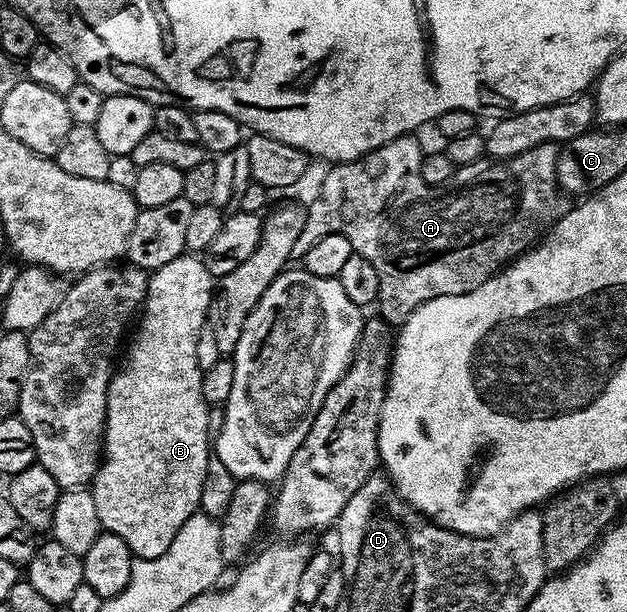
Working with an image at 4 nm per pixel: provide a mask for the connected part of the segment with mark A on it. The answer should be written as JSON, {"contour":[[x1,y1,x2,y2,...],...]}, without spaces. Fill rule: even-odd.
{"contour":[[411,135,398,137,389,143,385,143,381,148,366,153,364,157,358,157,356,161,341,161,332,164,328,168,331,170,324,175,323,182,319,185,319,198,307,209,307,218,305,219,305,227,301,231,301,239,297,239,297,243,293,243,293,258,301,259,307,254,309,247,313,247,313,243,317,243,317,239,325,239,325,235,330,233,345,235,345,239,349,239,352,250,365,259,369,259,369,263,373,263,373,267,377,267,377,279,379,280,377,309,383,320,390,321,392,326,395,327,402,326,407,316,417,307,424,305,429,299,444,297,445,295,471,293,477,287,481,287,481,283,485,283,491,277,494,277,508,262,518,257,520,253,532,248,533,242,542,238,555,222,561,220,567,214,569,208,568,194,559,188,559,180,557,179,557,159,560,151,558,145,538,145,529,151,521,151,521,155,502,159,484,159,468,165,460,165,456,168,455,174,444,185,430,185,425,183,425,179,421,179,421,163,425,156,425,149,422,149,414,141,415,139]]}

